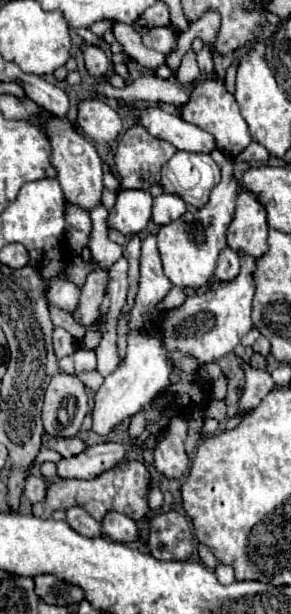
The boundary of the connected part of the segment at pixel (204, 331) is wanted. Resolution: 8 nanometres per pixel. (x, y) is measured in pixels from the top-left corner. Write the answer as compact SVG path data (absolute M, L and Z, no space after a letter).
M239 253L239 275L231 281L213 281L205 291L197 295L189 295L187 305L183 309L175 309L171 317L167 317L167 351L179 349L187 355L197 357L199 365L207 365L217 361L219 357L231 353L253 327L251 323L251 297L255 289L251 289L251 273L255 271L255 259L249 253Z

